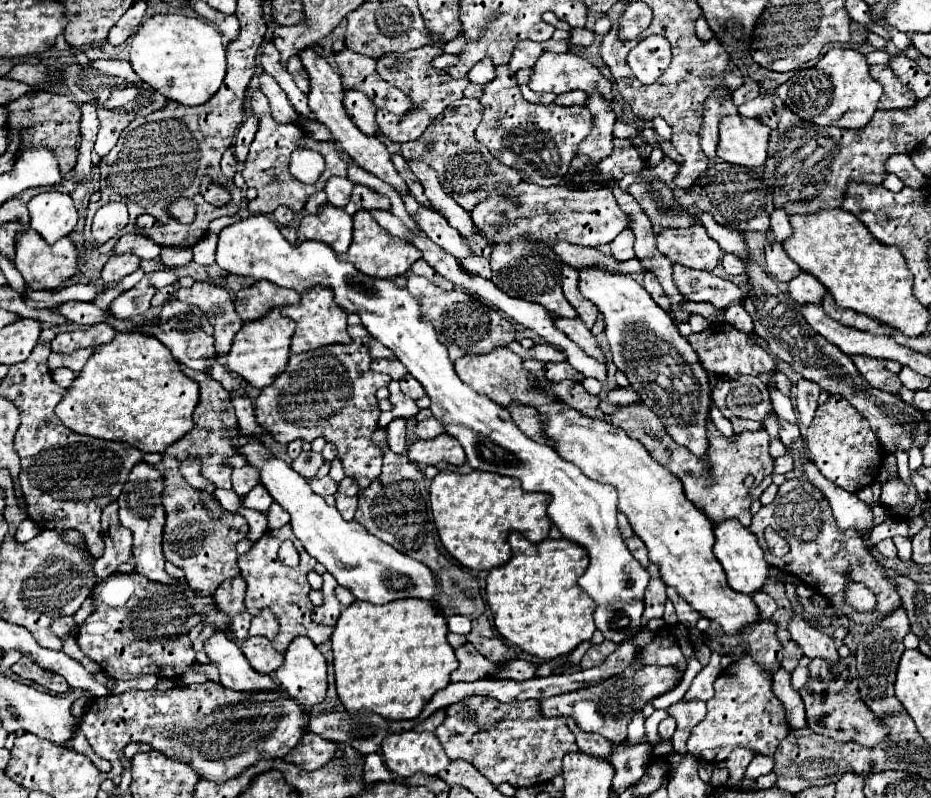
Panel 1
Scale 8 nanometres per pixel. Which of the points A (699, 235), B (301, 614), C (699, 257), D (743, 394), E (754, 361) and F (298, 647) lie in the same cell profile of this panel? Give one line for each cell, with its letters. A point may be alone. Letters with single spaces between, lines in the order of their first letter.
A C
B
D
E
F

